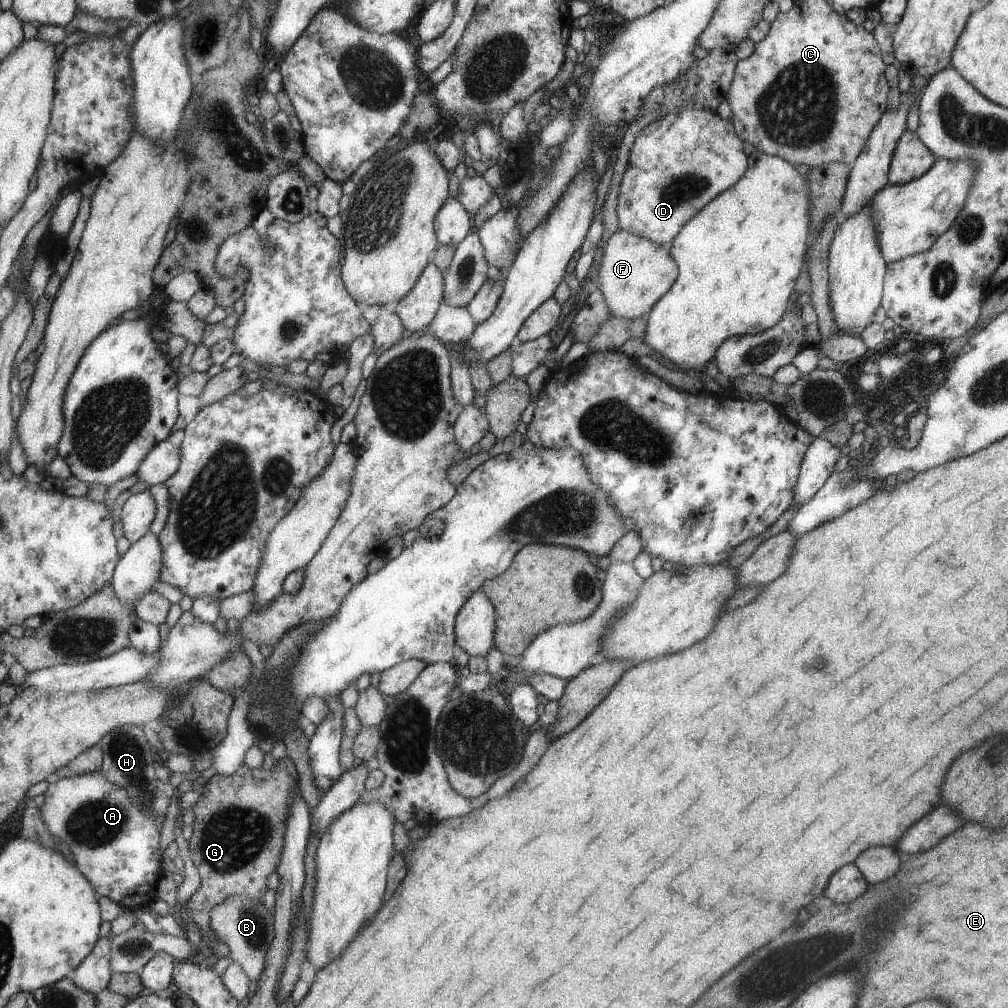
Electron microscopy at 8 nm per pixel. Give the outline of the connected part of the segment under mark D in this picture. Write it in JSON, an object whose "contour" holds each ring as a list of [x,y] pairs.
{"contour":[[[677,108],[645,125],[635,136],[620,181],[616,196],[617,228],[651,242],[668,245],[682,226],[707,202],[733,186],[746,172],[749,158],[743,153],[742,139],[737,138],[731,123],[719,118],[715,111],[709,109]]]}

